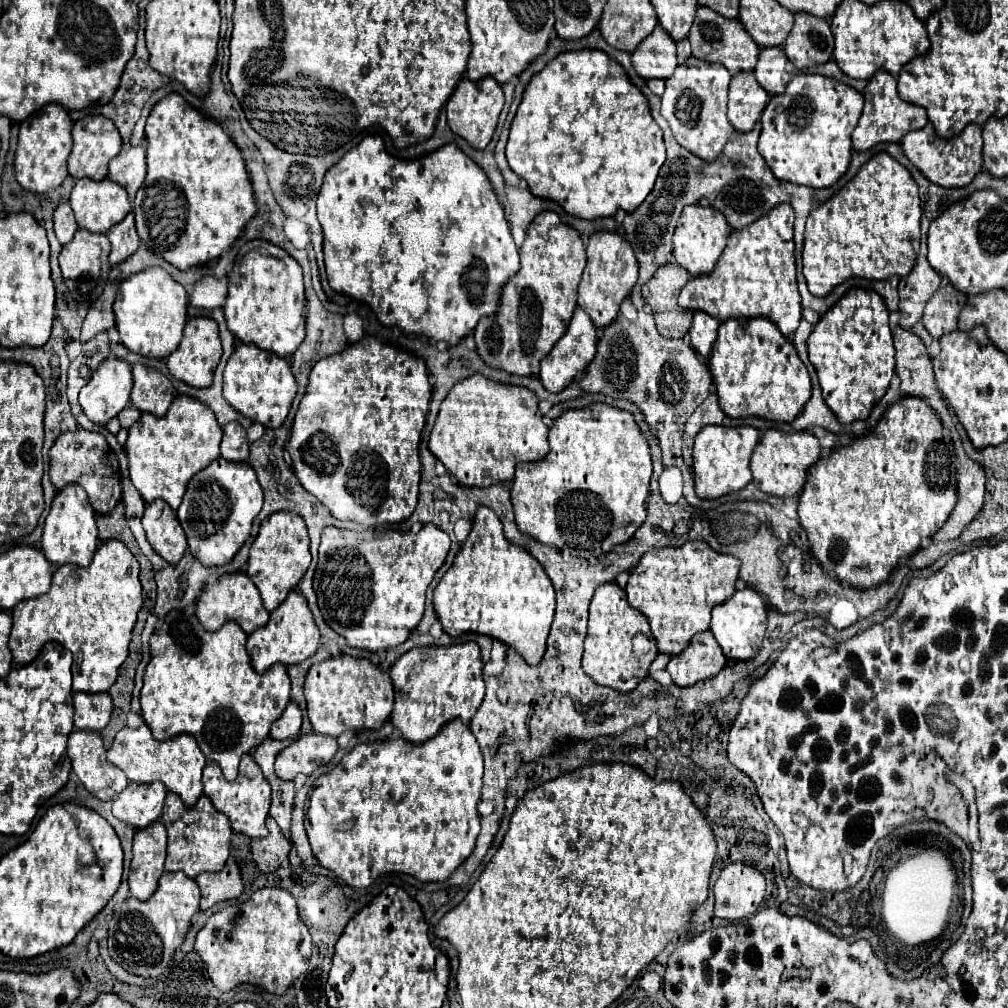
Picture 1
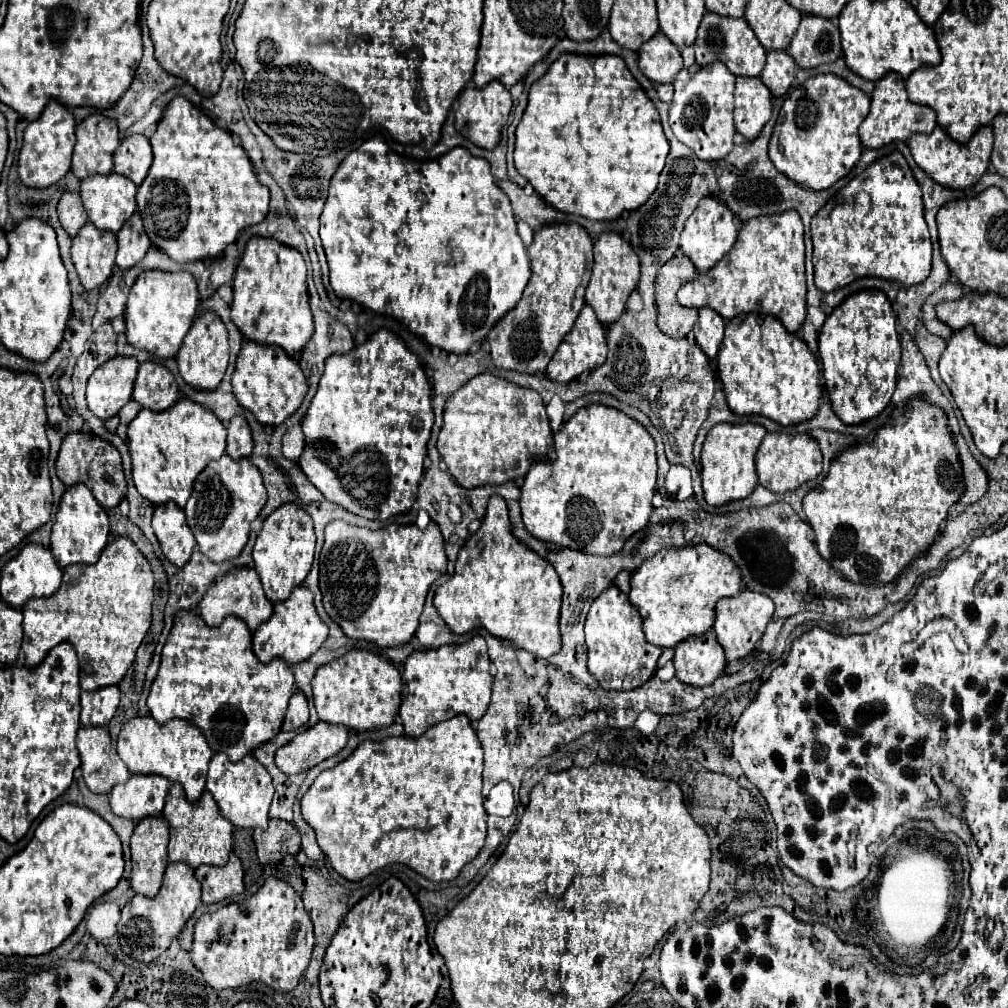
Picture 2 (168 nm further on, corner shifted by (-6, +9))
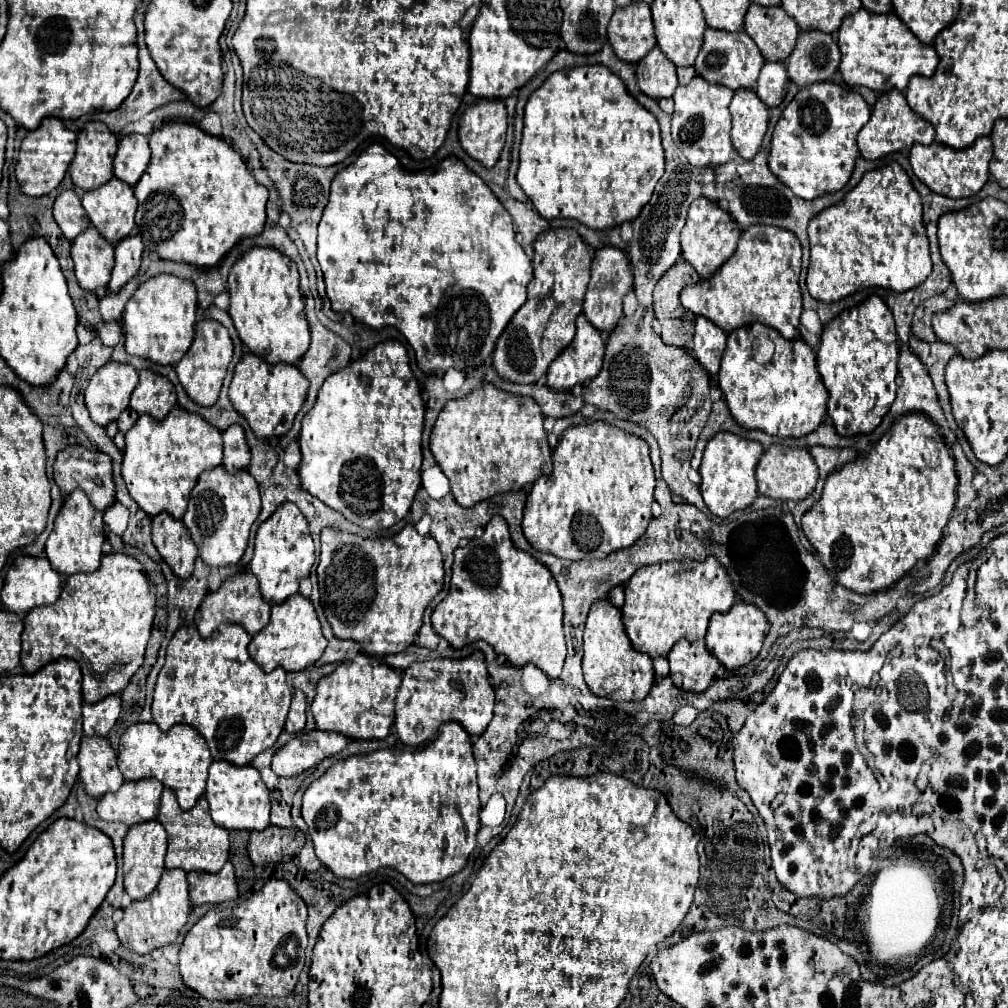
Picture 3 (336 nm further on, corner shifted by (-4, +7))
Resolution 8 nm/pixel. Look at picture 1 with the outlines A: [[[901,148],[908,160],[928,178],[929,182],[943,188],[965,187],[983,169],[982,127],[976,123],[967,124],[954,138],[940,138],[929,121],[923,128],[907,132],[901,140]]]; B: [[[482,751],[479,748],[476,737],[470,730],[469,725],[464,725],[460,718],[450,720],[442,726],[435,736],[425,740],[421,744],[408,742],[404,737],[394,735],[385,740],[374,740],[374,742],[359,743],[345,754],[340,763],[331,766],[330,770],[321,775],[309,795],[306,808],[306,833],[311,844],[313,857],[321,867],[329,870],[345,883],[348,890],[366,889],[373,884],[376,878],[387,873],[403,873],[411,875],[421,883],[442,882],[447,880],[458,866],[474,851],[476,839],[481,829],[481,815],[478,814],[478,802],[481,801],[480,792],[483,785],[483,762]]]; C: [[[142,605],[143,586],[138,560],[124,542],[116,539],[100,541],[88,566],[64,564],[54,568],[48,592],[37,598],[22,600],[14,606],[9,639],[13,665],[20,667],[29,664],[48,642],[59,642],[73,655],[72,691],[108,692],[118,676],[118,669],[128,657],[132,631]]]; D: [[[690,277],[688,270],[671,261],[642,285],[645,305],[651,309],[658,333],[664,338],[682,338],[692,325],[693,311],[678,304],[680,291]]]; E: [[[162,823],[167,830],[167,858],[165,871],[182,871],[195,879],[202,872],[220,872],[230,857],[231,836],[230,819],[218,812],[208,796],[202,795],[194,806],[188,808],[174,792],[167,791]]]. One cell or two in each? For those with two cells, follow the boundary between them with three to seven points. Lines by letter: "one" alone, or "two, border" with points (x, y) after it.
A: one
B: one
C: one
D: one
E: one

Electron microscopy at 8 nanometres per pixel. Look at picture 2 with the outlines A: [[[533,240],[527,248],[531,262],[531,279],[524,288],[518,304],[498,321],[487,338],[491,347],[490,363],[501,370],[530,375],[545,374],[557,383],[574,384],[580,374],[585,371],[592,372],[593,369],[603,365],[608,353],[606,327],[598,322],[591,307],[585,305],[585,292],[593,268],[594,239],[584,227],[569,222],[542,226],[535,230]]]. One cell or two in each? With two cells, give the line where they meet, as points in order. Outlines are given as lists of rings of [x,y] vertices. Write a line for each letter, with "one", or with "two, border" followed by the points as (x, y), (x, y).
A: two, border (585, 305), (551, 356), (545, 368), (545, 373)

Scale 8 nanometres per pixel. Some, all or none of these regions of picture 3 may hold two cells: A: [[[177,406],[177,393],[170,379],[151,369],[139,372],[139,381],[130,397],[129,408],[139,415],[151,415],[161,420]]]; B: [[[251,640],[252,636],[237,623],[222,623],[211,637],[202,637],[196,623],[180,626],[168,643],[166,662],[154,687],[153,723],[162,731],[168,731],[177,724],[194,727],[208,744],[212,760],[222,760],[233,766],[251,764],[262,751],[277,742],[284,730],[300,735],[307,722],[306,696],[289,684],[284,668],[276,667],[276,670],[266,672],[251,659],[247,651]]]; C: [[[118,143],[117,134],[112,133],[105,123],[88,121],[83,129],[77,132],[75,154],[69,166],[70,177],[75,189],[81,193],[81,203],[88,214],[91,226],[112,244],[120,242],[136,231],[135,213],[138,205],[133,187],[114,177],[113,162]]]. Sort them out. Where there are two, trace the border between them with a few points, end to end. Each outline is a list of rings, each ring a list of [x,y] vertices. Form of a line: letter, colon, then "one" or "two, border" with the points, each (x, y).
A: one
B: two, border (295, 689), (292, 692), (289, 709), (285, 717), (285, 729)
C: two, border (113, 177), (97, 187), (90, 188), (81, 193)

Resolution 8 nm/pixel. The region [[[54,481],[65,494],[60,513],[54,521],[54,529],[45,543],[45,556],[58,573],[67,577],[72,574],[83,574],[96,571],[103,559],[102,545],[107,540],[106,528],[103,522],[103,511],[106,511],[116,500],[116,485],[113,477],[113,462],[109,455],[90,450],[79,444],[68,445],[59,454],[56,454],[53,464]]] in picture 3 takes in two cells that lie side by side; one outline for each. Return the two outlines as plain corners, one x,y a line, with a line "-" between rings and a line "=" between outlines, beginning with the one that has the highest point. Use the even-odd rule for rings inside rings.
79,444
68,445
59,454
56,454
53,464
54,481
63,494
67,495
80,489
88,495
90,502
100,512
106,511
116,500
116,485
113,477
113,462
109,455
90,450
=
76,489
65,496
55,520
54,529
45,543
45,556
52,568
65,577
96,571
103,559
102,545
107,540
103,512
94,508
84,491

